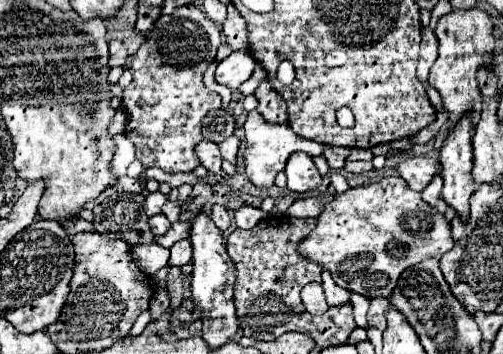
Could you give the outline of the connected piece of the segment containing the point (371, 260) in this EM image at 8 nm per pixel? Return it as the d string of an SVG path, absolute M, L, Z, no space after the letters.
M382 178L380 182L350 188L344 194L336 194L332 202L324 204L324 208L318 214L318 224L300 244L298 252L300 256L308 258L310 262L320 264L324 270L328 270L334 278L334 282L340 288L346 288L350 292L362 294L366 298L382 296L388 298L402 274L402 270L414 266L416 262L422 262L426 258L440 258L444 252L452 250L454 240L450 236L450 224L446 218L432 206L428 206L418 192L408 190L402 178Z

